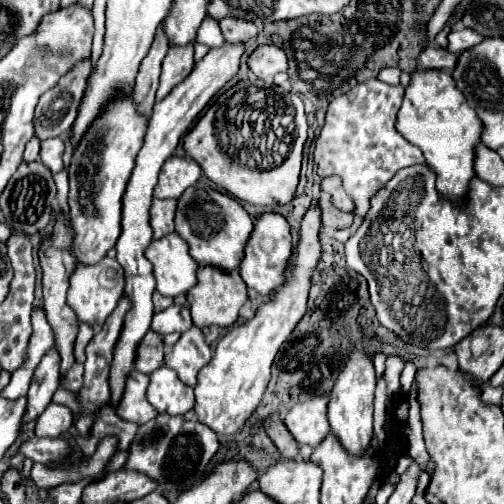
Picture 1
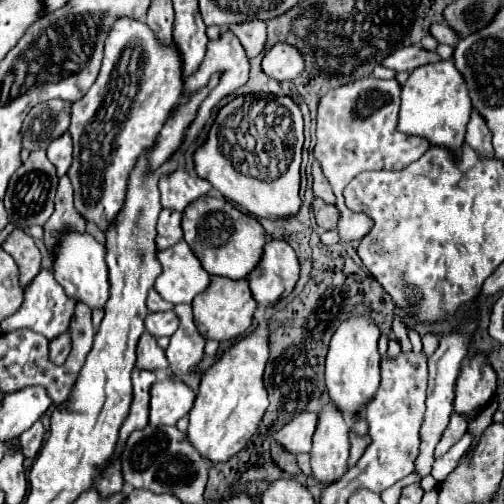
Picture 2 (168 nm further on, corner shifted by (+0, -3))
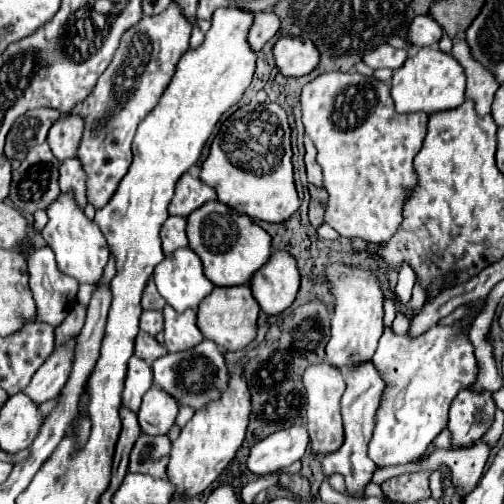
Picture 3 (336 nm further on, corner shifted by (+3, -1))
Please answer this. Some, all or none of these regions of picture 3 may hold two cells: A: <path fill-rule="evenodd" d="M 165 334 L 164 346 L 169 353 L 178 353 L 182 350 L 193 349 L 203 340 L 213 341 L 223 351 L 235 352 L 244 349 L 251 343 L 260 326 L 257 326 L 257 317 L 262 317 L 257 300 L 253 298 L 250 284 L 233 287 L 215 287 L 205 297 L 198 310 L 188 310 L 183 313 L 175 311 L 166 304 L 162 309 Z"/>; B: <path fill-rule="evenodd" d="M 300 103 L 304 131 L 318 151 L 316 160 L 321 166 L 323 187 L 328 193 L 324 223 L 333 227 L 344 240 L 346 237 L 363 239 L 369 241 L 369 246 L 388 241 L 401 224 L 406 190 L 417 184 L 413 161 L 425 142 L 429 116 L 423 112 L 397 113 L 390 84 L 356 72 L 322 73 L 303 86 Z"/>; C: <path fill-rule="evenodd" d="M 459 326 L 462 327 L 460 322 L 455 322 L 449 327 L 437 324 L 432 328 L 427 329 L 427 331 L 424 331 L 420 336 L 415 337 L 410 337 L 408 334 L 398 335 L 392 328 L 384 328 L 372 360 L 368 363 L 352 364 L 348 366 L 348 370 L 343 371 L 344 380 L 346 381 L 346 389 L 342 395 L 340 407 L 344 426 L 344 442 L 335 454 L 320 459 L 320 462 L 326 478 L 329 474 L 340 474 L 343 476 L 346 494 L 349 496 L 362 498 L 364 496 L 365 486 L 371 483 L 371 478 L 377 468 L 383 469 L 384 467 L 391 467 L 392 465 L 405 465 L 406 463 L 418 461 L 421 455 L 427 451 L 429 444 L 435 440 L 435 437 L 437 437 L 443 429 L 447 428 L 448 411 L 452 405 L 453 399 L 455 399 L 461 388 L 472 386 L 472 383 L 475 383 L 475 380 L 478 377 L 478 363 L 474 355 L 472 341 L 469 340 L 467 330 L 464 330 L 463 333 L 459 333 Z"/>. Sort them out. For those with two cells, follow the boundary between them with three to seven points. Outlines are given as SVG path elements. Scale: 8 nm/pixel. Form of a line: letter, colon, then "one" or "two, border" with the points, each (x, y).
A: two, border (196, 310), (195, 323), (204, 339)
B: one
C: two, border (371, 361), (383, 384), (374, 412), (372, 434), (367, 444), (368, 456), (377, 467)

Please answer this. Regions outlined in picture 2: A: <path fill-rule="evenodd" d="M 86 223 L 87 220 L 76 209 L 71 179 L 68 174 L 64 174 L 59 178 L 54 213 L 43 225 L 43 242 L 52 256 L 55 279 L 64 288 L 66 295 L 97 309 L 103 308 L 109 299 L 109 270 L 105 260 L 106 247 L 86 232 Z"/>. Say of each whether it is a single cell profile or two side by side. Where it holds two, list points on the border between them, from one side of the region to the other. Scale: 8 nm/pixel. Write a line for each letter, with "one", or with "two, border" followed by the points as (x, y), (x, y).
A: two, border (85, 232), (67, 227), (56, 236), (51, 253)

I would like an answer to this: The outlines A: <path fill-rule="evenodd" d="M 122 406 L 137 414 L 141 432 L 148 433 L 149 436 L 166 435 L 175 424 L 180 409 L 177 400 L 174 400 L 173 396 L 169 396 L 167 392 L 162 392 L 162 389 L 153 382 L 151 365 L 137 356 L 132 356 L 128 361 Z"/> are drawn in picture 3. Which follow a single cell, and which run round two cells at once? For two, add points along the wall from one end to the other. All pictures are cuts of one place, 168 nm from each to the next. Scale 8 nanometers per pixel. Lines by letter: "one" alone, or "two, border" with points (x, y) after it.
A: two, border (155, 383), (144, 393), (137, 413)

